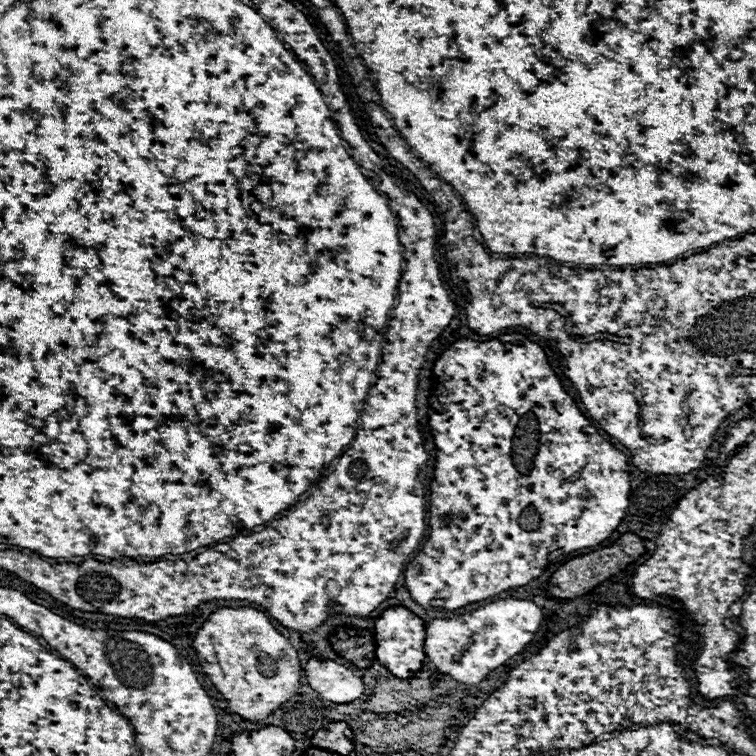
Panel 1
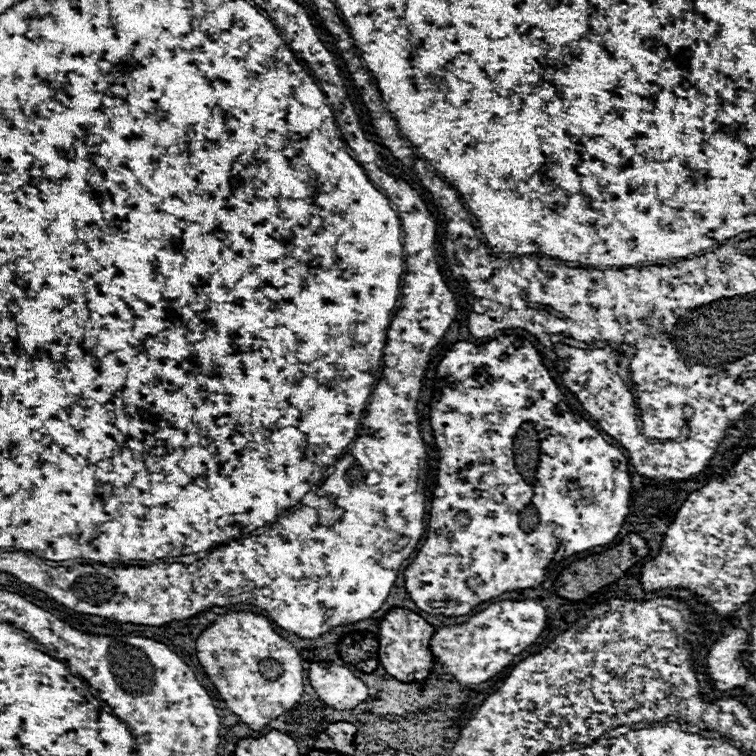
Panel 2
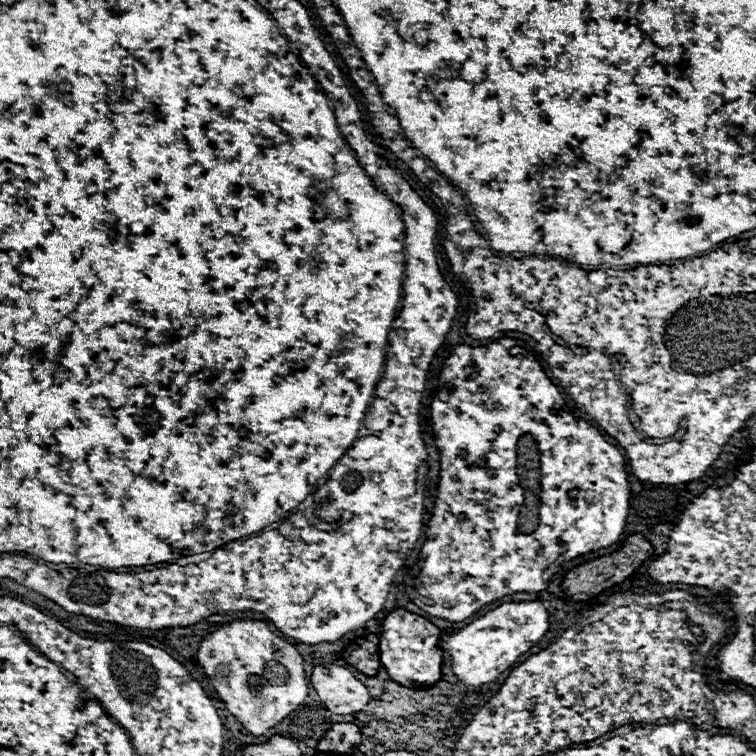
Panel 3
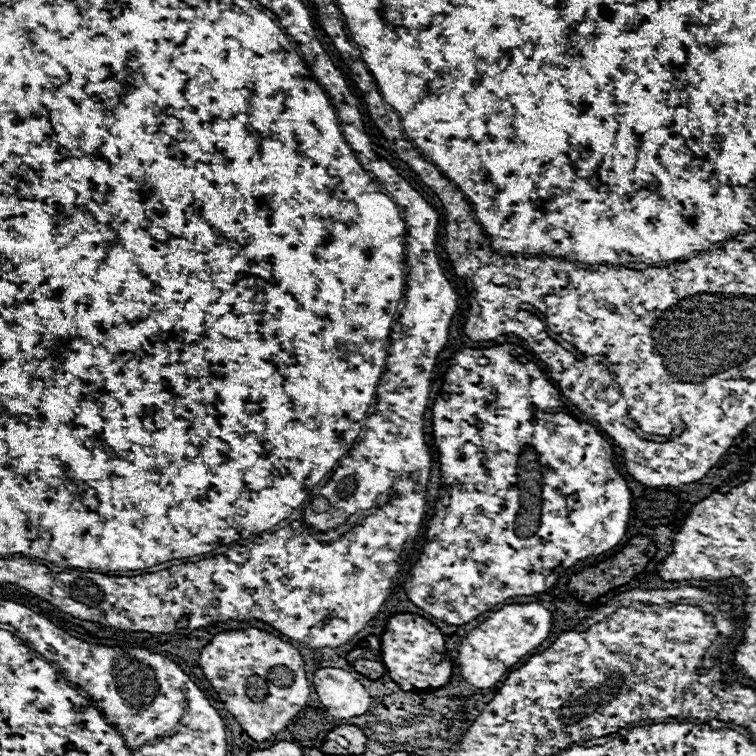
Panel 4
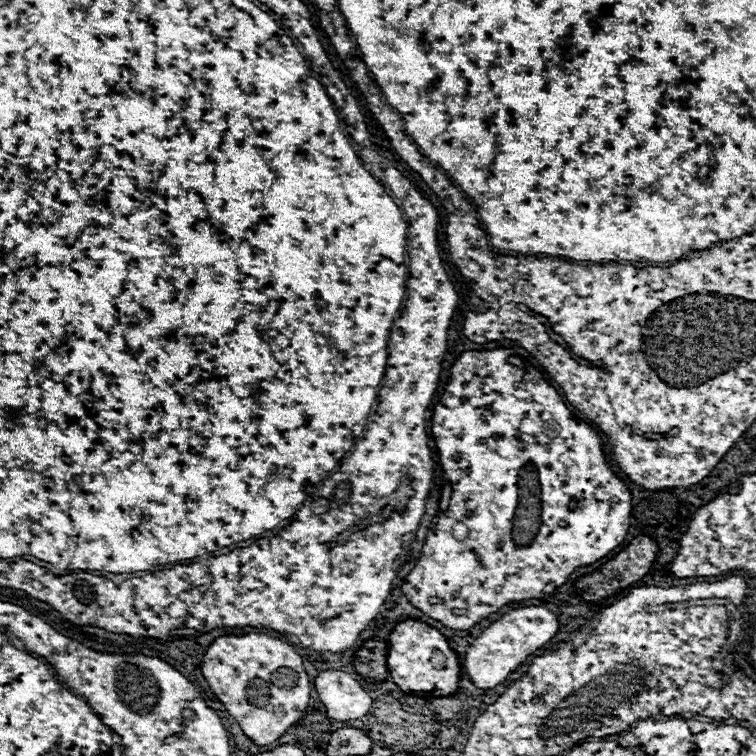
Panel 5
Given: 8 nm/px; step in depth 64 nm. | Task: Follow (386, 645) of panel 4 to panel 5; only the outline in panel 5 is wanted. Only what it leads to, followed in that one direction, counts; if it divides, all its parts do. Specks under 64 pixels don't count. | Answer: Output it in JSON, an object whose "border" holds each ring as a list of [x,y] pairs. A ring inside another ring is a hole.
{"border":[[[408,618],[394,626],[394,630],[388,636],[388,652],[386,652],[386,666],[390,672],[392,682],[398,684],[402,692],[430,692],[436,690],[438,696],[448,696],[458,688],[460,680],[460,662],[456,658],[456,652],[448,646],[446,638],[432,626]],[[434,650],[440,650],[446,656],[444,668],[434,668],[430,662],[430,656]]]}

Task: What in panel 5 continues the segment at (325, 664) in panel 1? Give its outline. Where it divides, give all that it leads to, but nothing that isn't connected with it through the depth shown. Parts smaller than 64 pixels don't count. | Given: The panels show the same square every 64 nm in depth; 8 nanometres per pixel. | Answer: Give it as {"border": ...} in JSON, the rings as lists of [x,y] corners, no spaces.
{"border":[[[324,670],[314,678],[314,688],[334,720],[356,720],[370,710],[372,698],[348,672]]]}

